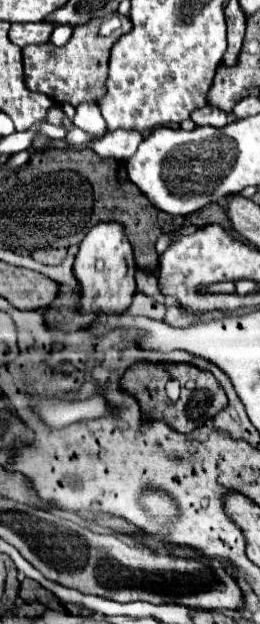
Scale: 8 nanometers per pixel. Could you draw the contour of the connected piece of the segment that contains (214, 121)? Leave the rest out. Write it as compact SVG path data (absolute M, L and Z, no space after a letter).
M203 106L203 108L199 108L199 110L195 110L191 114L191 120L197 126L209 124L209 126L221 128L221 126L227 126L229 124L229 114L227 112L221 112L219 108L213 108L213 106Z

